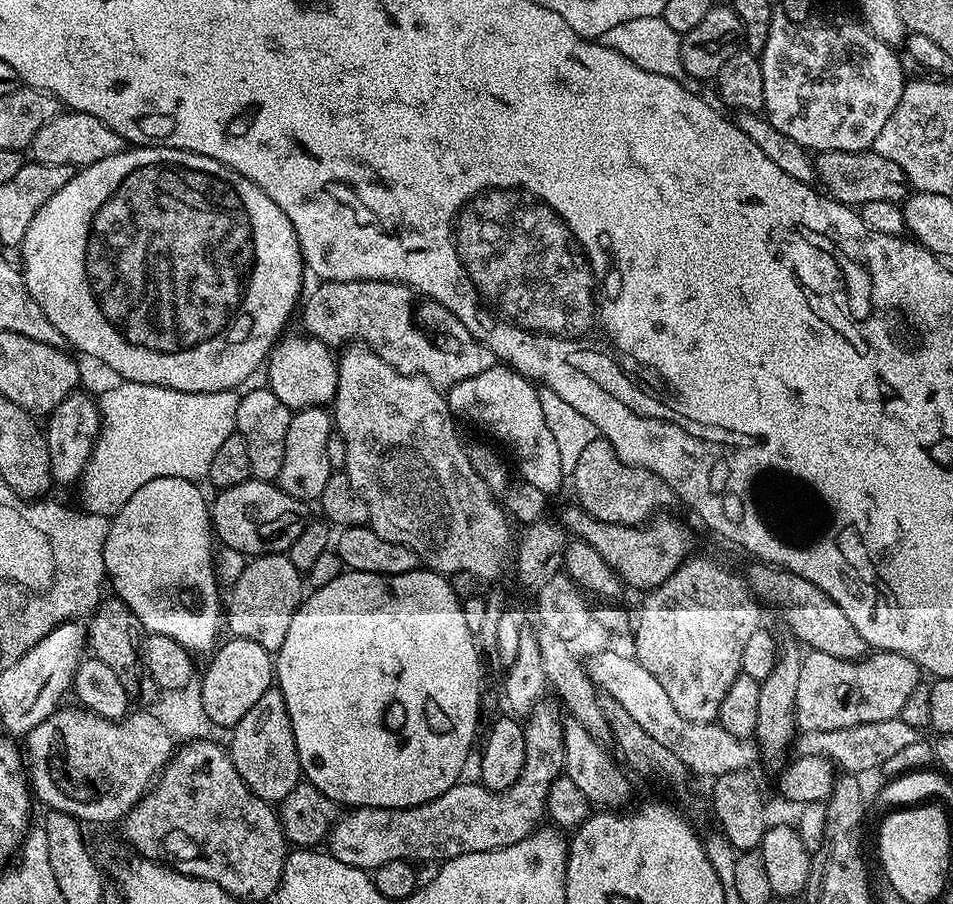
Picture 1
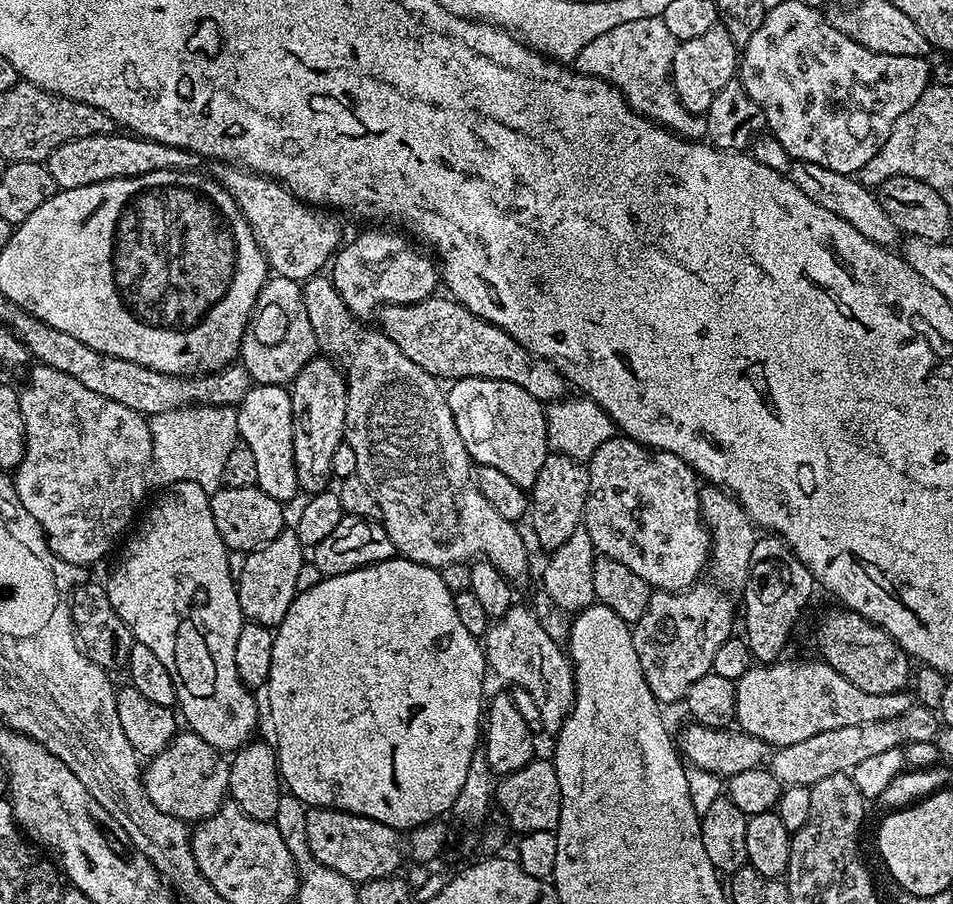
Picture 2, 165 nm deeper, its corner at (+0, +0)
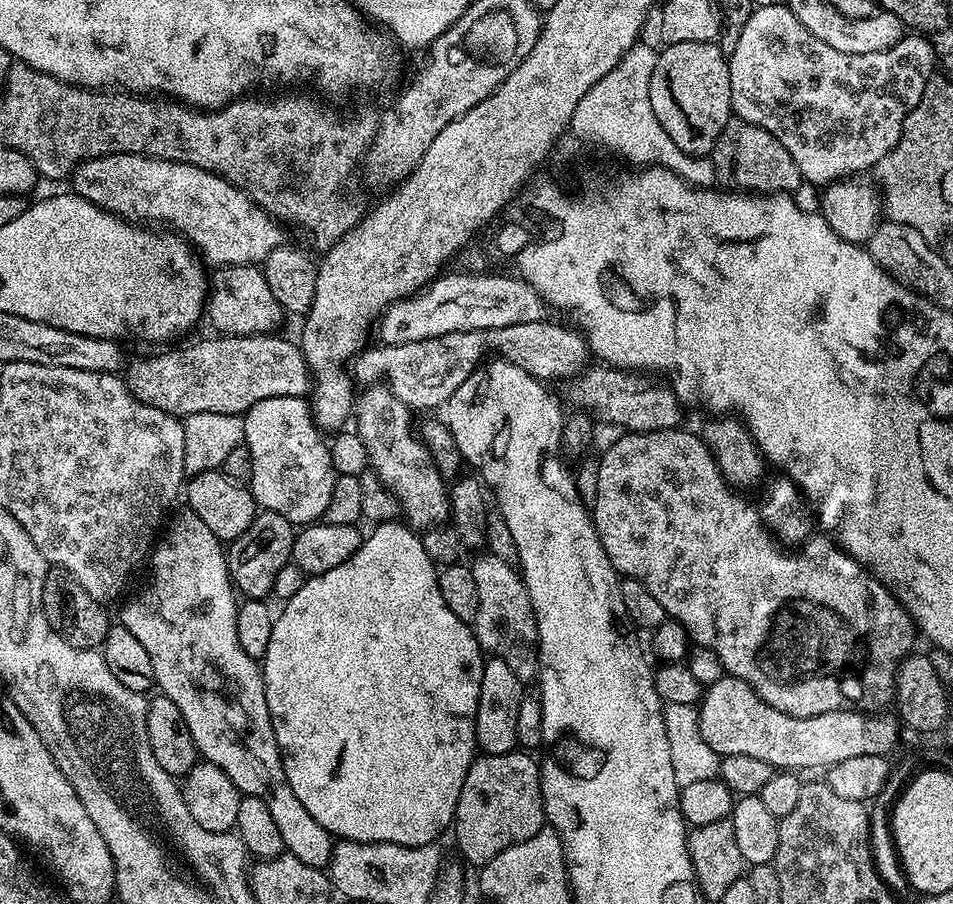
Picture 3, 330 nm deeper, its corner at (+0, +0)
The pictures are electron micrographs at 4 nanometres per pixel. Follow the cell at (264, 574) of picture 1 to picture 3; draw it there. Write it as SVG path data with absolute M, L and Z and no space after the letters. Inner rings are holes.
M263 510L257 511L254 522L238 539L227 545L228 577L232 580L233 589L241 597L250 600L264 600L272 596L274 577L278 570L286 566L292 559L292 547L296 532L294 526L282 514L274 514Z

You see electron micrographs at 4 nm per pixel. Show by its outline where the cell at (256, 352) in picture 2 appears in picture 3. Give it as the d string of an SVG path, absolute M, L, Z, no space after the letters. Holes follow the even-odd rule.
M230 264L215 269L216 277L210 280L210 295L206 301L206 320L216 327L217 333L225 336L263 336L277 331L276 328L286 319L284 308L274 298L270 286L266 286L266 278L259 267L251 264Z

